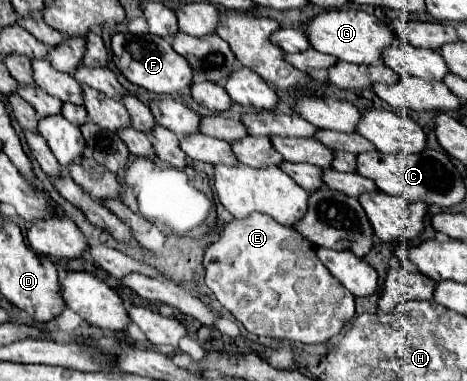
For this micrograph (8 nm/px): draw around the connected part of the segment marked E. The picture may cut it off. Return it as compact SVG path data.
M252 212L246 218L232 218L224 224L218 240L204 248L202 264L206 270L206 286L214 292L218 302L256 336L296 340L304 344L326 342L354 316L354 296L324 268L316 256L314 244L294 232L294 228L286 228L266 214Z

